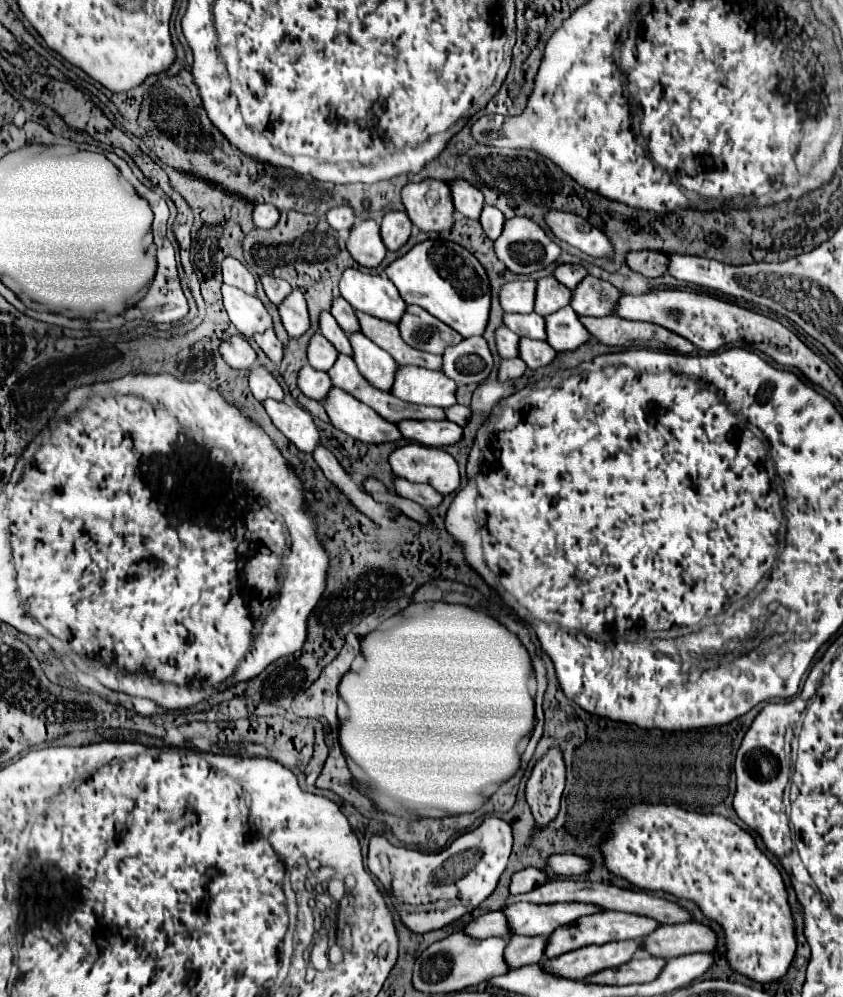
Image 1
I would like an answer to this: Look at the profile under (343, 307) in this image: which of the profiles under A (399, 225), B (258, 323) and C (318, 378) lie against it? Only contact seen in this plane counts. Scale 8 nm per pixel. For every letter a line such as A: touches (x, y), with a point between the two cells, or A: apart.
A: apart
B: apart
C: apart

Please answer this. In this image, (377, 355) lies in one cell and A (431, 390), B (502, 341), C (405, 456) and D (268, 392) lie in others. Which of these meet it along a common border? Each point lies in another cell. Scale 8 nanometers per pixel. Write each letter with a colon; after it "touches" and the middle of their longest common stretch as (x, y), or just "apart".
A: touches (393, 378)
B: apart
C: apart
D: apart

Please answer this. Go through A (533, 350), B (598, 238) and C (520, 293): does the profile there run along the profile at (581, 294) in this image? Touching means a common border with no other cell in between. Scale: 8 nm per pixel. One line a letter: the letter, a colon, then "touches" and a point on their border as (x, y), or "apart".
A: apart
B: apart
C: apart

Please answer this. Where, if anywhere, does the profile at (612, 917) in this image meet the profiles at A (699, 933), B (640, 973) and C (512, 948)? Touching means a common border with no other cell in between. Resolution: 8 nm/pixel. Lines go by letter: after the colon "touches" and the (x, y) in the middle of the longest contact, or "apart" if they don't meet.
A: touches (651, 932)
B: apart
C: touches (544, 946)

